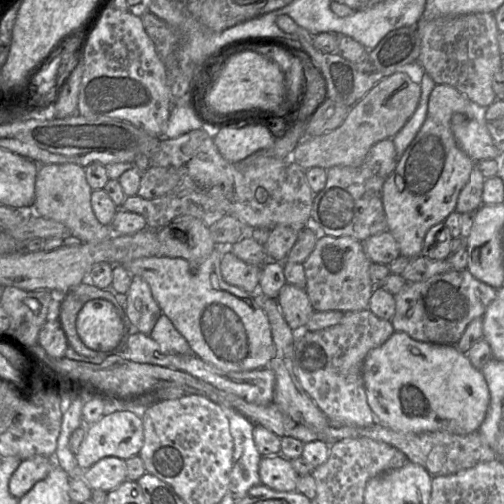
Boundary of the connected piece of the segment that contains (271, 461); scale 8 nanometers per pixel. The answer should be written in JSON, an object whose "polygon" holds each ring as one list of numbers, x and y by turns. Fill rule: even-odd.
{"polygon":[[281,454,262,456,259,476,261,484,275,491,290,492,297,489,299,476,290,460]]}

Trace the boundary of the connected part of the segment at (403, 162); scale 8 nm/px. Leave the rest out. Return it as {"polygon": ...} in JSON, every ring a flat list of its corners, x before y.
{"polygon":[[436,84,433,88,428,102,428,111,426,119,418,131,417,135,413,139,413,141,410,143,410,145,407,147,407,149,404,151,404,153,399,157,399,160,397,162,397,165,394,169,394,171,390,174,390,176,386,179,383,185,382,189,382,200,383,200,383,206,386,213,387,218,387,230,393,235,395,240,397,241,399,248,400,248,400,255,404,255,406,257,409,257,411,259,420,256,421,251,423,248,424,238,427,234,428,230,433,227,434,225,441,223,445,221,445,219,449,216,450,213,455,211,457,199,458,196,462,190,462,188,466,185,468,182,471,172,476,164,458,145,457,141,454,138,452,129,451,129,451,118,455,113,461,113,466,115,468,118,475,118,478,115,481,115,482,110,478,110,475,106,475,104,468,99,463,93,458,91,456,88,447,85,447,84]]}

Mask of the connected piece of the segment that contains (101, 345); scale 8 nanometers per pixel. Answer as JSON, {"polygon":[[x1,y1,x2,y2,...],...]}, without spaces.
{"polygon":[[108,300,87,301,76,318,76,330,83,344,97,352,117,347,123,335,123,322,116,307]]}

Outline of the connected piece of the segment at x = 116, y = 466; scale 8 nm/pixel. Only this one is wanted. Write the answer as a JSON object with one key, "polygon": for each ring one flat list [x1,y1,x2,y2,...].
{"polygon":[[104,457,83,472,83,479,92,491,109,492,127,480,126,461,117,457]]}

